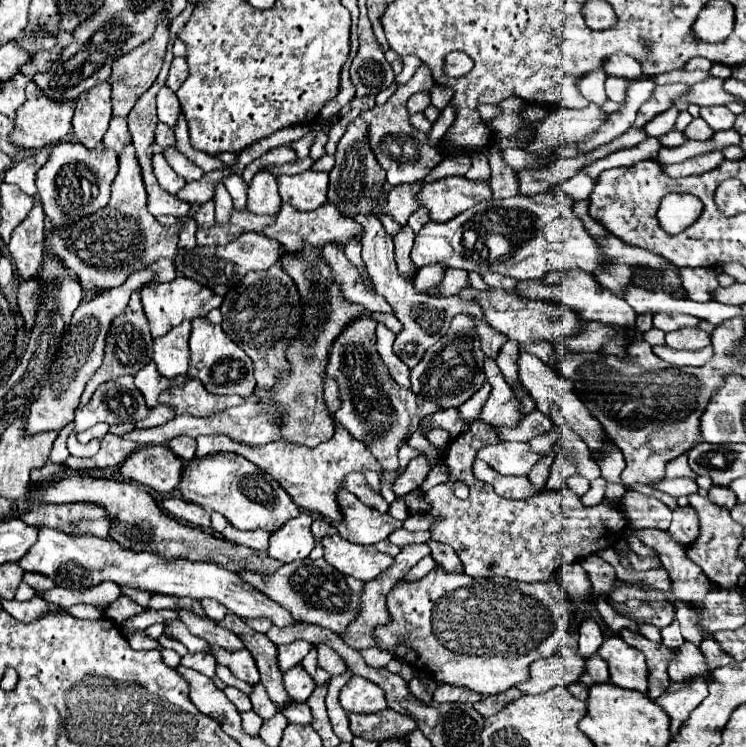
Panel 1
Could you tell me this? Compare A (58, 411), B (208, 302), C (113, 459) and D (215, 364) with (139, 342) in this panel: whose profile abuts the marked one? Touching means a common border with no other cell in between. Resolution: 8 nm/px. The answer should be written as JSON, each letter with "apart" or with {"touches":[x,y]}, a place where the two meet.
{"A":{"touches":[104,345]},"B":{"touches":[146,315]},"C":"apart","D":"apart"}

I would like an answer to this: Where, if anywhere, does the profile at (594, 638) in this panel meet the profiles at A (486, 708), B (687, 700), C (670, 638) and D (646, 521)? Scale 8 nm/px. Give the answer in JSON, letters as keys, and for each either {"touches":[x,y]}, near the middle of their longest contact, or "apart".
{"A":"apart","B":"apart","C":"apart","D":"apart"}

